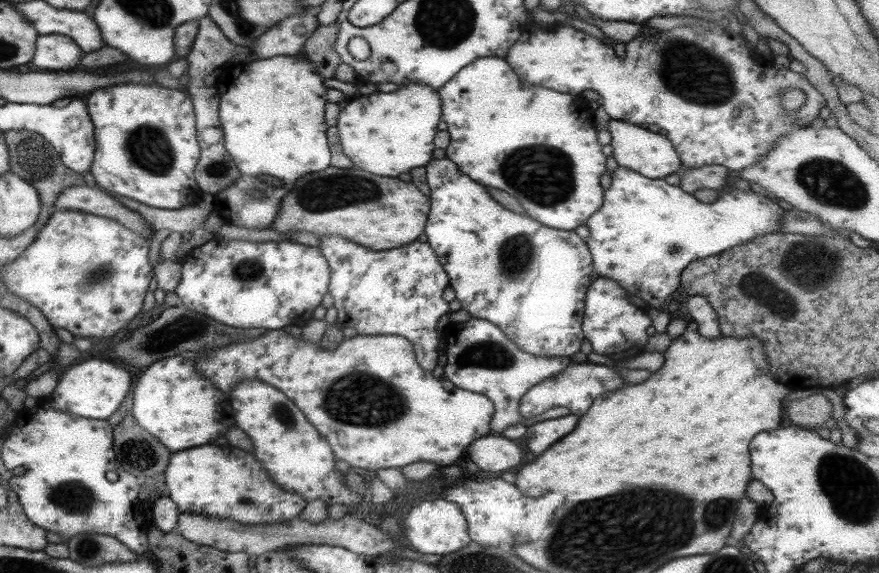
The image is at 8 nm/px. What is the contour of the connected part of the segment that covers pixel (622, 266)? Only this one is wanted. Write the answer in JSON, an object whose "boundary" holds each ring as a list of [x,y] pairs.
{"boundary":[[[619,166],[611,176],[611,186],[604,191],[603,205],[586,221],[586,225],[590,229],[590,236],[587,239],[587,245],[592,255],[592,264],[595,272],[595,277],[611,278],[615,280],[629,295],[638,296],[638,298],[658,298],[658,300],[666,300],[672,292],[678,290],[681,286],[681,274],[684,268],[688,266],[690,261],[703,259],[706,257],[720,254],[725,250],[734,248],[740,244],[746,244],[755,238],[764,236],[765,234],[778,233],[783,225],[783,218],[785,218],[785,211],[780,202],[772,200],[772,197],[767,195],[759,195],[756,192],[750,192],[745,190],[732,190],[728,194],[722,194],[716,202],[712,204],[706,204],[700,202],[693,194],[688,194],[685,190],[682,190],[679,186],[674,186],[666,183],[664,179],[651,179],[646,178],[642,174],[638,174],[634,170]]]}

